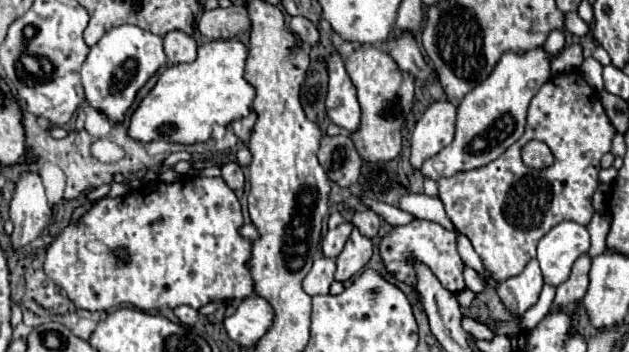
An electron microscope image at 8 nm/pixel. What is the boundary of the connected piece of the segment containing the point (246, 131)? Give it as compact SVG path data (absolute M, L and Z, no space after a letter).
M251 111L247 117L235 119L235 121L231 123L231 129L235 131L235 135L237 135L243 143L247 143L247 141L249 141L249 135L251 135L251 129L253 129L253 125L255 125L255 121L257 121L257 113Z

